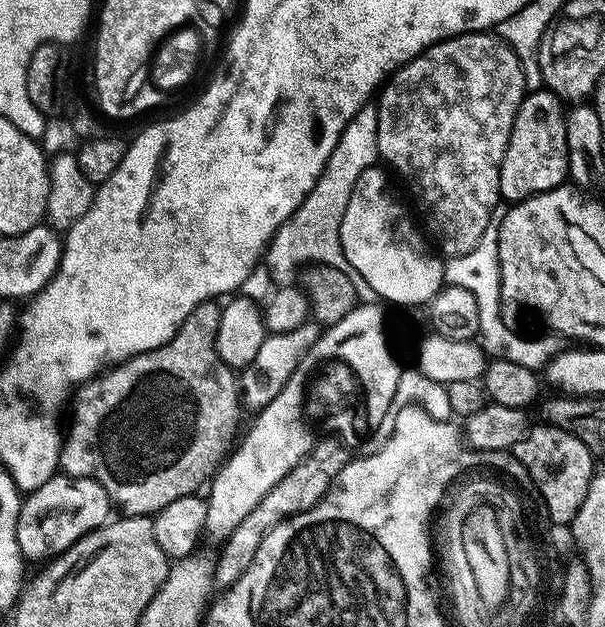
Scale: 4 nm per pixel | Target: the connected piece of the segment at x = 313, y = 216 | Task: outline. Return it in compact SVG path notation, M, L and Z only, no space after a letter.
M369 101L354 113L354 117L342 129L338 137L338 145L334 145L334 153L330 153L330 161L326 161L326 169L318 177L314 189L302 201L300 208L288 218L276 231L276 235L268 244L266 263L268 271L272 274L273 284L288 285L293 282L296 270L303 263L305 265L324 264L333 266L346 273L353 281L357 290L359 302L376 303L378 296L370 285L366 285L366 277L350 265L340 240L342 217L346 214L346 205L350 205L350 193L354 193L354 185L358 185L358 177L366 173L366 169L377 166L380 154L378 153L378 113L376 103Z

